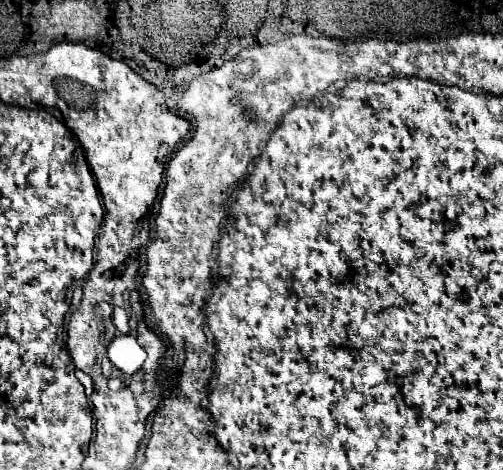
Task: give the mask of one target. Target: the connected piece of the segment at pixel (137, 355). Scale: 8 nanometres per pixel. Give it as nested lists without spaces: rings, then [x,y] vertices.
[[[116,337],[108,345],[108,359],[122,371],[134,373],[140,371],[147,359],[147,353],[136,343],[134,337]]]

